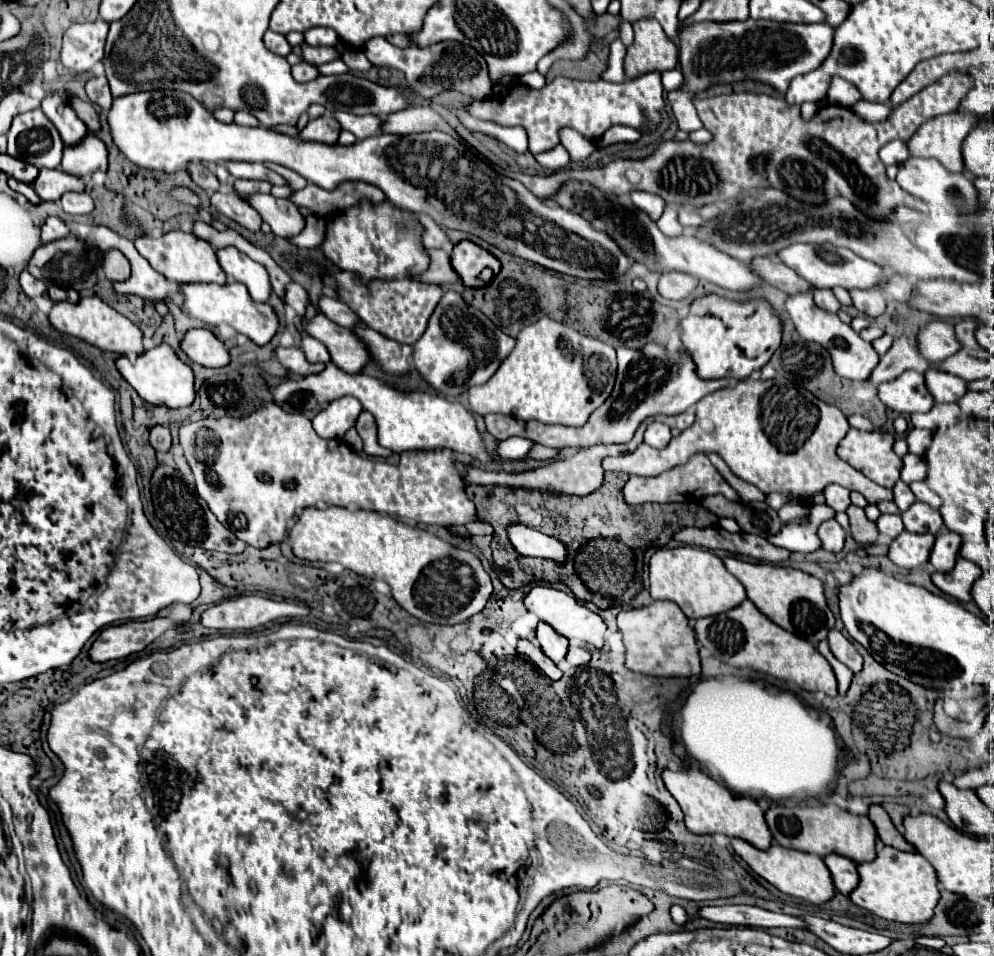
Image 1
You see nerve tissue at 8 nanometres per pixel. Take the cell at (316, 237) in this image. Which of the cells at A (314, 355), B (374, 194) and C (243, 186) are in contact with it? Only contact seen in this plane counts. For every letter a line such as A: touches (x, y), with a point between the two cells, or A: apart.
A: apart
B: touches (318, 216)
C: apart

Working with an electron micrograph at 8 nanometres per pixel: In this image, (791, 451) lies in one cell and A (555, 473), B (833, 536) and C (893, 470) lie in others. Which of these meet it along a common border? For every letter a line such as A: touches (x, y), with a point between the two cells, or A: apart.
A: touches (617, 455)
B: apart
C: touches (857, 468)

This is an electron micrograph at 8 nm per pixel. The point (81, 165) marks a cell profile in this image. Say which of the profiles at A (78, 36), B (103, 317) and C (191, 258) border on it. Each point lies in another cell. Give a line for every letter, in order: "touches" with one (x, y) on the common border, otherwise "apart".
A: apart
B: apart
C: apart

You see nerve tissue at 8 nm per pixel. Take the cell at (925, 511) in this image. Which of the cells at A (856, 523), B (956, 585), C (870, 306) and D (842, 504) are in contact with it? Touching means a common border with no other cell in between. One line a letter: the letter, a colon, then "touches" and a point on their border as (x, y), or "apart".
A: apart
B: apart
C: apart
D: apart

